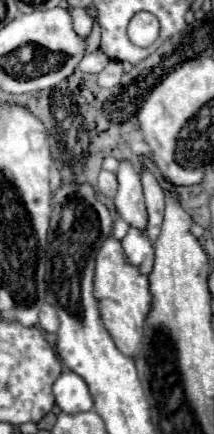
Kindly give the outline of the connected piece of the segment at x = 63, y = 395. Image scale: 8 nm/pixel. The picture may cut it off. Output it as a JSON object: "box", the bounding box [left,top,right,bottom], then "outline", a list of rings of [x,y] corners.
{"box":[53,370,93,414],"outline":[[[65,370],[53,384],[53,394],[57,406],[65,414],[77,414],[93,408],[93,400],[89,394],[89,388],[81,376],[77,376],[71,370]]]}

